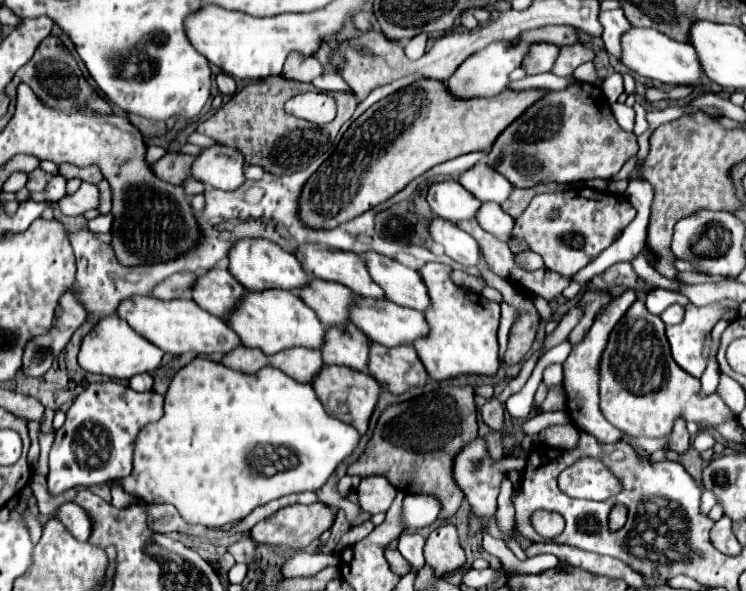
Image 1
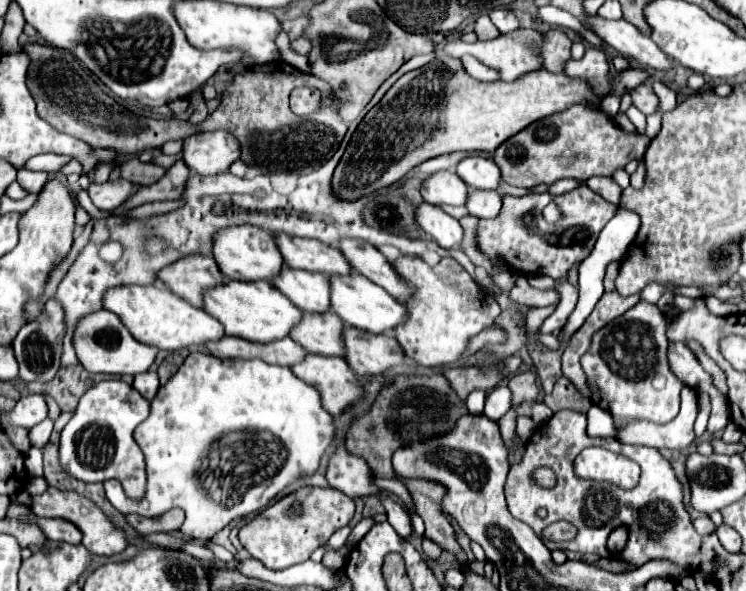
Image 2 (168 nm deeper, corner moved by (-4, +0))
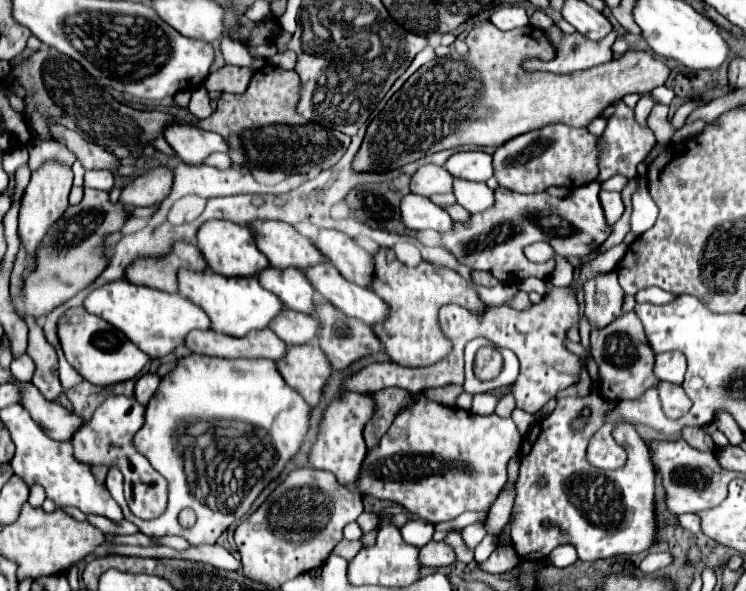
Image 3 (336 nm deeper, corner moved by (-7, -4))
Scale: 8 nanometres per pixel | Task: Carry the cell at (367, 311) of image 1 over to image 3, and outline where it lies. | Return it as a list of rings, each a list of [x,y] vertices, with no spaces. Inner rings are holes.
[[[331,262],[315,264],[303,272],[317,294],[337,306],[343,314],[357,318],[369,326],[375,326],[389,316],[387,304],[375,292],[343,280]]]

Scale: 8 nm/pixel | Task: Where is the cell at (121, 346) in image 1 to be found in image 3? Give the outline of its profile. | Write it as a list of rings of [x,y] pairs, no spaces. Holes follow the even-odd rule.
[[[83,306],[69,308],[61,318],[57,326],[57,336],[63,348],[63,354],[67,362],[91,384],[95,386],[113,386],[125,380],[135,378],[141,374],[145,364],[149,362],[147,354],[141,352],[123,332],[119,332],[115,326],[107,324],[99,316],[91,316]]]

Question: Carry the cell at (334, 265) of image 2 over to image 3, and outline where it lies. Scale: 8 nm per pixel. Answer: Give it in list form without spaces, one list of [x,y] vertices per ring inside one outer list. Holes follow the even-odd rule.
[[[255,220],[251,224],[251,232],[257,248],[267,256],[269,266],[295,266],[303,270],[323,260],[315,244],[301,236],[291,224],[279,220]]]

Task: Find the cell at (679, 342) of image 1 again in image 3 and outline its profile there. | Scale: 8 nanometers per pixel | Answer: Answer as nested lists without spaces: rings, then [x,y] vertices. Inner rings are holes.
[[[663,352],[655,356],[655,376],[673,384],[681,384],[685,376],[685,356],[681,352]]]

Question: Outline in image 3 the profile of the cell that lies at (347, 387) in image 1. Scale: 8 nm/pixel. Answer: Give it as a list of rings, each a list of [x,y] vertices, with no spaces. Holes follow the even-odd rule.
[[[317,342],[289,346],[283,360],[277,362],[277,370],[283,380],[297,390],[309,406],[321,400],[321,390],[331,374],[331,364]]]

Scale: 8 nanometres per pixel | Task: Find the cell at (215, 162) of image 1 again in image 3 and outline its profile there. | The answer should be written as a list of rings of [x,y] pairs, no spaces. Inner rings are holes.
[[[185,122],[167,124],[163,136],[169,142],[169,146],[175,150],[175,154],[185,164],[191,166],[201,164],[201,160],[207,158],[211,152],[227,152],[227,142],[219,134],[201,130]]]

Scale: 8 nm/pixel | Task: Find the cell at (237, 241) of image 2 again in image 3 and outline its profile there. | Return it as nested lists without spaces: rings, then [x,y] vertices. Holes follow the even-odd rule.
[[[209,220],[197,230],[197,246],[213,272],[223,276],[255,276],[259,270],[267,268],[267,258],[257,250],[249,226],[239,226],[227,220]]]

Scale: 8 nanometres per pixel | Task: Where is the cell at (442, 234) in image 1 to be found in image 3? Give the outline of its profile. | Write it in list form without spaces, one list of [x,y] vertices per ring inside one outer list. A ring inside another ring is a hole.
[[[405,194],[401,198],[401,220],[409,230],[431,228],[437,232],[447,232],[453,224],[451,216],[443,208],[419,194]]]

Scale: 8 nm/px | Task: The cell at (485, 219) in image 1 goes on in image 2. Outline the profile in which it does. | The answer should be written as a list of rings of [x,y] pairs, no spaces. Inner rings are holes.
[[[472,190],[466,204],[468,212],[478,218],[496,218],[502,208],[502,196],[498,192],[476,192]]]

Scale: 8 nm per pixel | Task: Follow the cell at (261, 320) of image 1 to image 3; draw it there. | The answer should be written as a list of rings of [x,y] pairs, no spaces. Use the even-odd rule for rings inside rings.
[[[179,268],[177,284],[179,294],[205,310],[211,320],[211,330],[229,336],[245,336],[249,330],[267,328],[269,322],[283,310],[283,304],[277,300],[277,296],[265,290],[255,276],[221,276],[209,268],[205,272]]]

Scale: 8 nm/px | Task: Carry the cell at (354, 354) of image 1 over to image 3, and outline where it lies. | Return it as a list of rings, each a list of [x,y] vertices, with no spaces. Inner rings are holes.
[[[283,310],[279,316],[275,316],[275,320],[271,320],[269,328],[287,344],[287,346],[295,346],[295,344],[307,344],[313,342],[319,336],[319,322],[303,312],[295,312],[295,310]]]

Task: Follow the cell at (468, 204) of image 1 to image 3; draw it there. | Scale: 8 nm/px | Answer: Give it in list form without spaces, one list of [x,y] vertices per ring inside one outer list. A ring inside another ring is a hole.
[[[423,164],[409,182],[409,188],[413,194],[419,196],[431,196],[431,194],[443,194],[451,192],[453,176],[443,168],[435,164]]]

